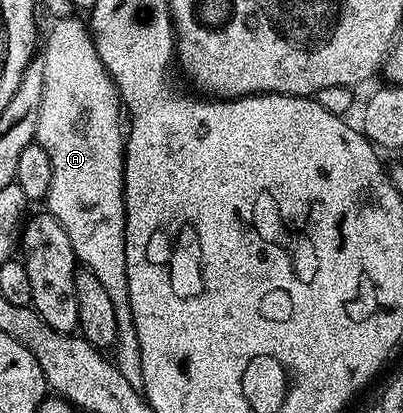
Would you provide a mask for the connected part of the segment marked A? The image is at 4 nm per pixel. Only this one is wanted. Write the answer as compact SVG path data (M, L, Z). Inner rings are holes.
M77 16L59 18L52 24L54 26L50 28L49 35L46 38L44 35L43 38L43 50L45 46L45 55L43 55L43 104L39 108L39 128L37 129L37 137L35 139L43 148L43 152L47 152L47 157L51 160L51 188L47 192L44 205L47 207L48 213L53 214L55 220L59 220L59 224L63 224L63 228L67 232L67 240L71 240L71 248L75 252L78 263L84 269L90 270L103 283L103 288L107 288L107 297L111 300L111 305L115 307L115 320L117 321L117 345L112 351L111 361L117 366L120 375L124 375L124 379L133 388L141 392L143 391L143 356L139 348L137 329L133 323L131 300L129 299L129 289L127 288L127 256L125 255L125 139L127 134L123 126L121 130L123 107L117 92L117 85L113 82L113 77L107 72L103 60L99 60L99 52L95 48L93 36L89 32L88 25L82 19L80 22Z

